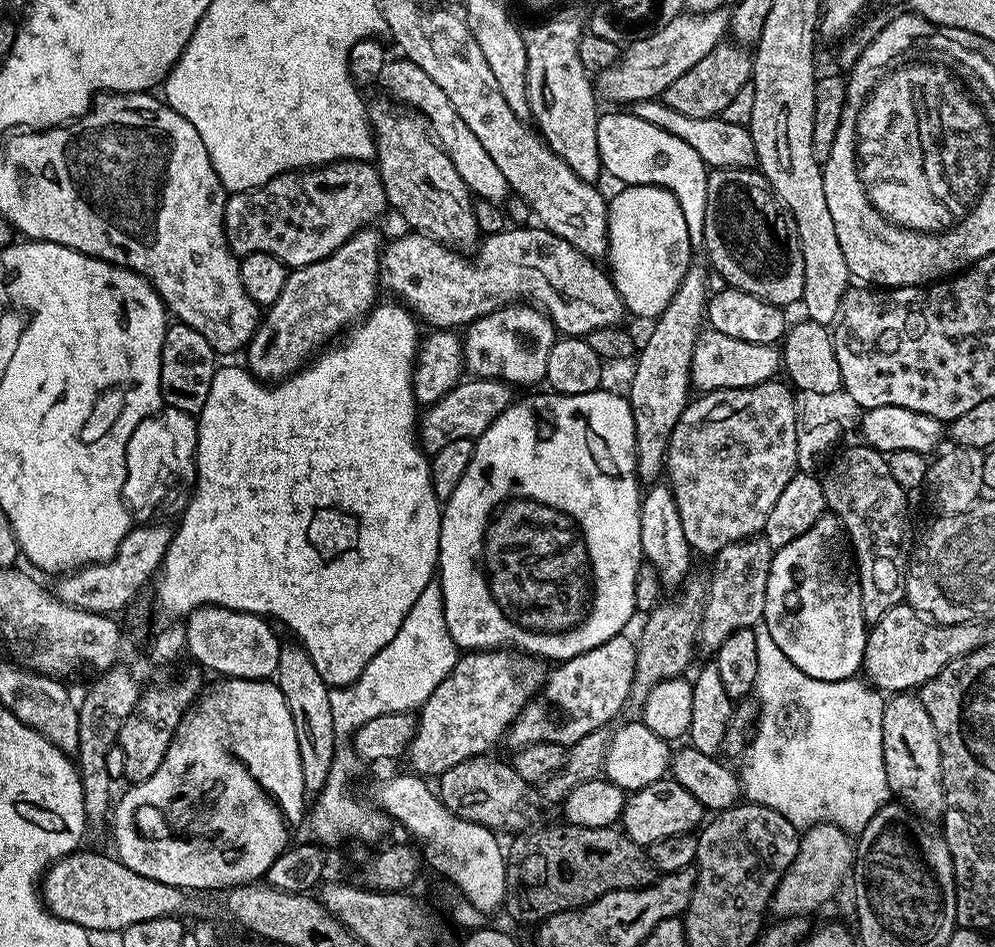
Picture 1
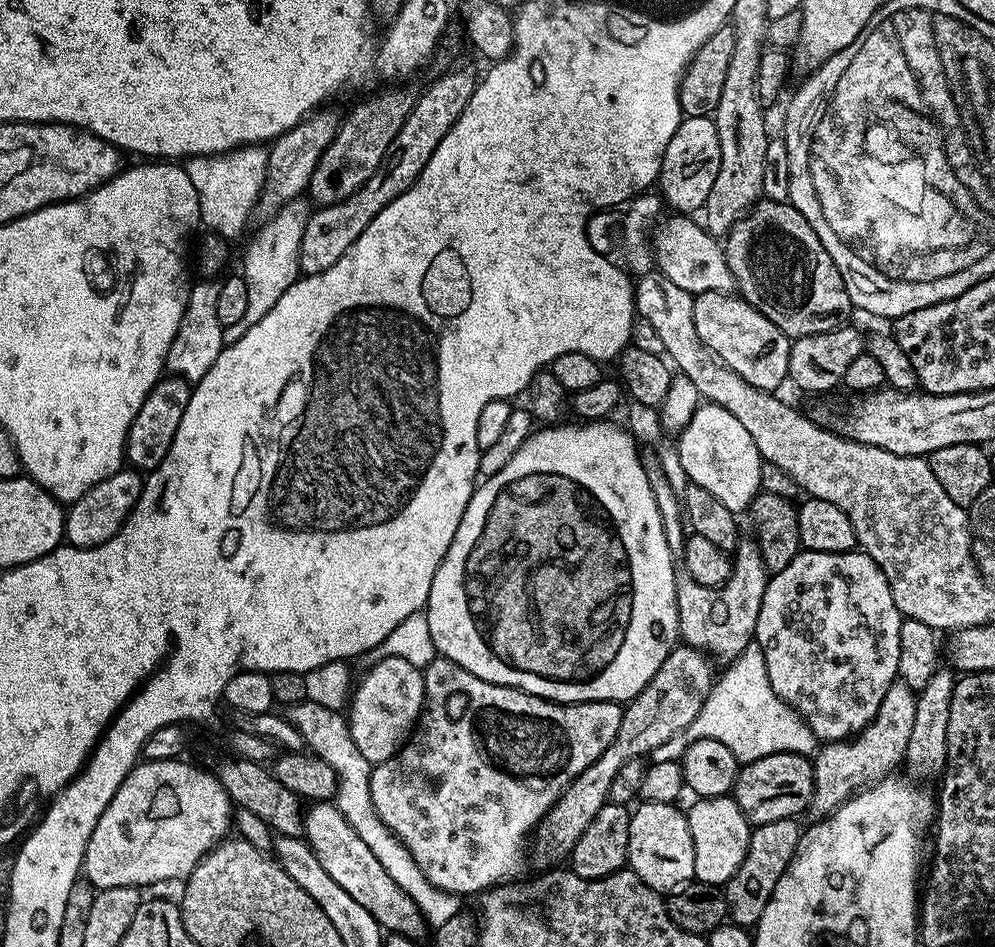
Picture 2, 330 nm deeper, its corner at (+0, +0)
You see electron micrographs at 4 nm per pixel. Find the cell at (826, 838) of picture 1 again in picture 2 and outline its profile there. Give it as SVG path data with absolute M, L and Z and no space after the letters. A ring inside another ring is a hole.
M897 682L890 686L878 714L867 726L850 740L838 740L828 742L815 753L814 767L816 769L816 781L814 782L814 794L812 795L811 811L817 817L823 818L835 812L844 801L857 792L876 784L879 780L885 780L887 776L897 771L896 767L904 764L904 755L910 746L910 734L914 730L914 710L916 709L917 693L910 686Z

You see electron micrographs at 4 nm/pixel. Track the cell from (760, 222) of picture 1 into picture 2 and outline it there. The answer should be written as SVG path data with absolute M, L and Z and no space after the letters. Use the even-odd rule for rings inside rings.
M761 198L749 208L747 214L729 230L723 241L726 262L736 279L739 295L755 306L763 316L770 318L774 326L781 328L790 338L833 332L849 323L848 315L854 312L854 305L838 266L830 258L826 246L814 234L814 226L798 214L791 202L772 201Z

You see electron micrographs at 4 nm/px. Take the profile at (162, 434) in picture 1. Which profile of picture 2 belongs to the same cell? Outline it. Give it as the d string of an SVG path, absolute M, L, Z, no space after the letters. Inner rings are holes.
M125 466L110 474L110 478L98 482L98 486L82 494L82 498L71 501L64 517L64 540L74 548L93 548L114 538L134 510L144 489L144 481L145 477L141 473Z

